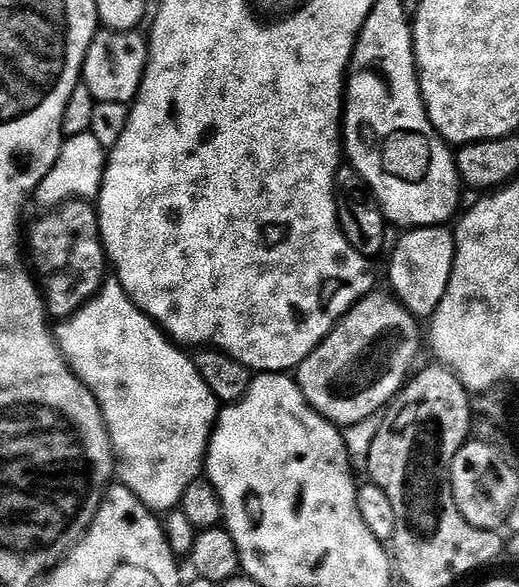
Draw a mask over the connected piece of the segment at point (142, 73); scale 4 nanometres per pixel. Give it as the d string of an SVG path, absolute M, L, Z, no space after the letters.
M141 31L114 33L98 32L94 45L90 49L89 58L85 61L83 74L84 88L89 88L96 102L123 103L129 105L136 101L143 92L146 73L150 69L150 42Z

